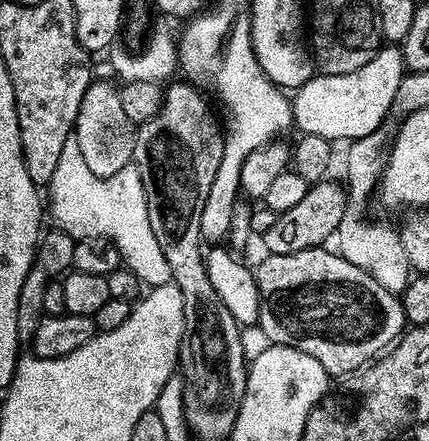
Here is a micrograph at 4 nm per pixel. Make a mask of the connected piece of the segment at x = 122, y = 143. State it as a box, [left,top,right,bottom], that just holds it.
[74,80,137,177]

